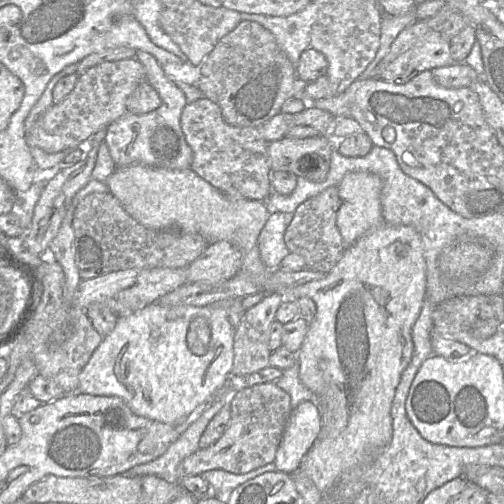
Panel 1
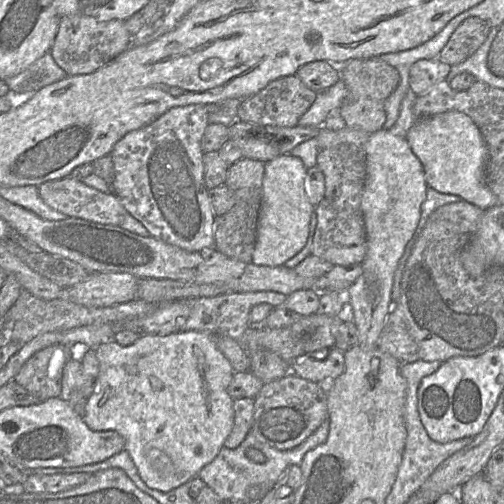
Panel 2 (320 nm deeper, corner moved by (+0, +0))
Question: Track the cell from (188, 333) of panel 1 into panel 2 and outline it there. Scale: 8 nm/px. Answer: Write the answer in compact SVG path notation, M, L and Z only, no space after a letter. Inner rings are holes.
M196 330L181 331L169 335L142 334L133 344L128 346L122 346L112 339L93 348L99 361L99 373L93 384L93 393L87 399L83 420L93 431L115 431L124 438L124 450L131 457L140 478L151 489L166 493L197 477L200 470L215 459L232 431L234 399L228 394L227 388L233 379L235 370L230 361L218 349L213 335Z

